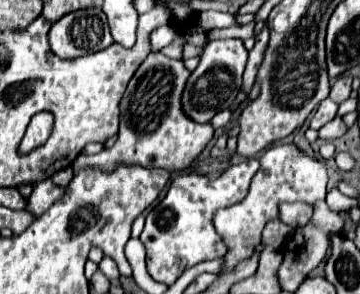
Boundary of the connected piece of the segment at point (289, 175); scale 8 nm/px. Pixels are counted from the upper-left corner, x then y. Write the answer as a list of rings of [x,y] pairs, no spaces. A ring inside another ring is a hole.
[[[281,144],[281,146],[269,148],[261,156],[261,168],[251,182],[251,190],[249,190],[247,198],[235,206],[221,208],[213,214],[213,226],[229,246],[229,252],[223,258],[227,262],[227,270],[223,270],[223,272],[231,272],[237,262],[247,260],[253,254],[253,248],[261,242],[261,232],[263,232],[265,224],[271,218],[279,216],[279,210],[277,210],[279,202],[313,204],[317,200],[323,200],[327,194],[325,192],[327,180],[329,180],[329,176],[327,176],[325,164],[317,158],[303,154],[295,144]]]

